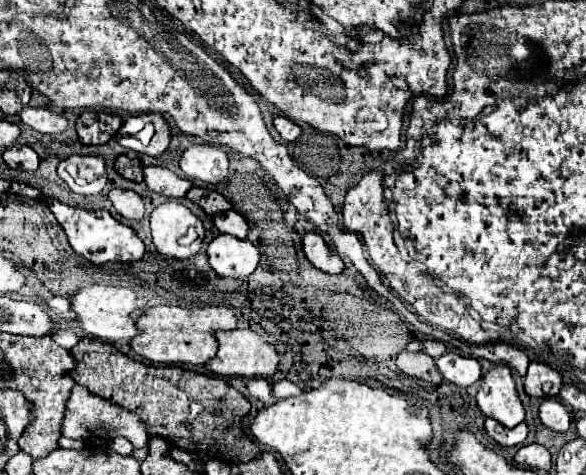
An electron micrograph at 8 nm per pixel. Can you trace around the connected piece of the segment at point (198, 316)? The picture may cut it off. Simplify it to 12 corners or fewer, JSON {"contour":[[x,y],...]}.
{"contour":[[153,306],[131,348],[153,364],[205,366],[225,306]]}

